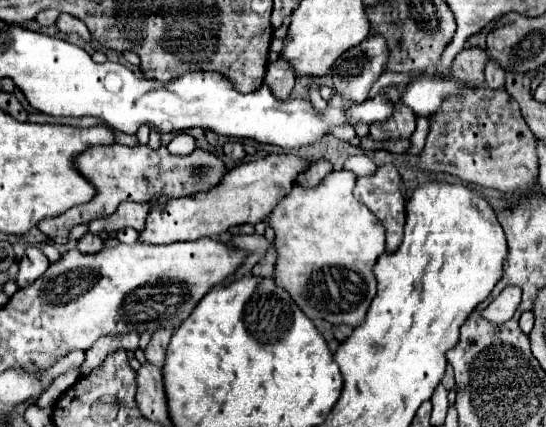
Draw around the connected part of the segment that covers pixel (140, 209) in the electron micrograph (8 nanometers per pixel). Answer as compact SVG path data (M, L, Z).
M123 202L115 214L111 214L109 218L103 220L93 220L89 222L89 232L99 234L99 230L107 230L109 234L121 230L121 228L135 228L137 232L145 226L145 216L149 214L153 202L145 202L145 204L133 204L133 202Z

